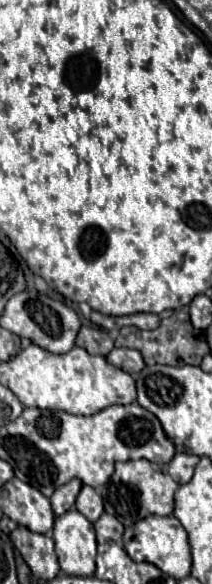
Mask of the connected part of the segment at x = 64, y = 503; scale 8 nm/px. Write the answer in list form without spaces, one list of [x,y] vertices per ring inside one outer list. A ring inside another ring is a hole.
[[[73,479],[67,485],[55,489],[55,493],[51,495],[51,507],[53,507],[53,513],[57,517],[75,507],[75,501],[77,501],[77,495],[79,495],[81,487],[83,487],[83,483],[79,479]]]

